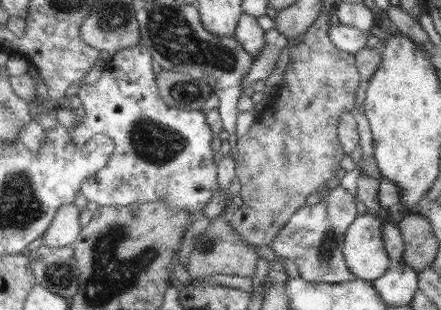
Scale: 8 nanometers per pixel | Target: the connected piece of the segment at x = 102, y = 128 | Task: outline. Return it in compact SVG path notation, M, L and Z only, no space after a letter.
M142 42L120 49L104 63L102 77L95 84L84 85L78 95L85 110L82 122L71 129L72 140L82 147L97 134L112 137L115 149L110 160L94 176L84 180L81 193L88 202L102 207L119 207L134 203L147 203L162 199L172 209L188 209L196 213L204 208L218 187L217 165L214 161L212 140L215 135L201 110L180 111L170 108L160 96L156 85L157 75L152 65L152 55Z

